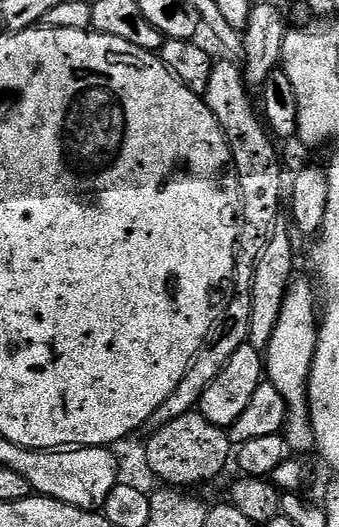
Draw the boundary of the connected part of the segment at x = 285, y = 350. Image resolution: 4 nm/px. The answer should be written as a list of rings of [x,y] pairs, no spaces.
[[[294,278],[290,282],[279,322],[272,334],[269,347],[264,351],[264,372],[280,392],[289,408],[284,435],[291,453],[315,451],[314,431],[310,425],[310,371],[318,345],[319,313],[316,311],[316,288],[313,283]]]

